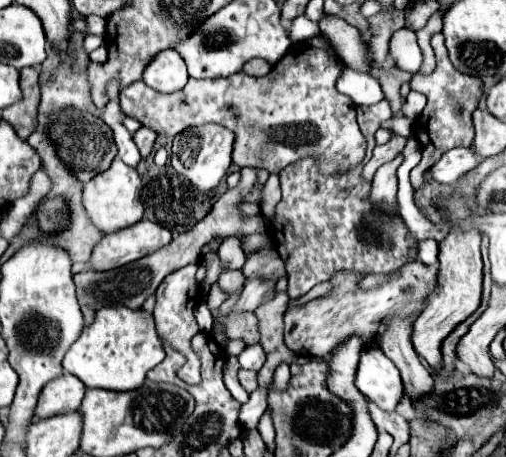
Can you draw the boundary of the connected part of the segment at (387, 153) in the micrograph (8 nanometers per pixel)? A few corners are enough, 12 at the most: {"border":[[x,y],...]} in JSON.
{"border":[[395,135],[377,145],[363,177],[373,179],[375,171],[403,151],[405,137]]}

